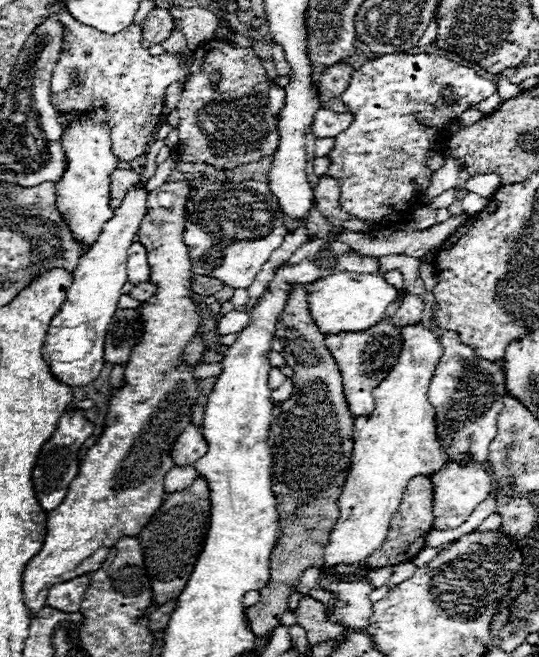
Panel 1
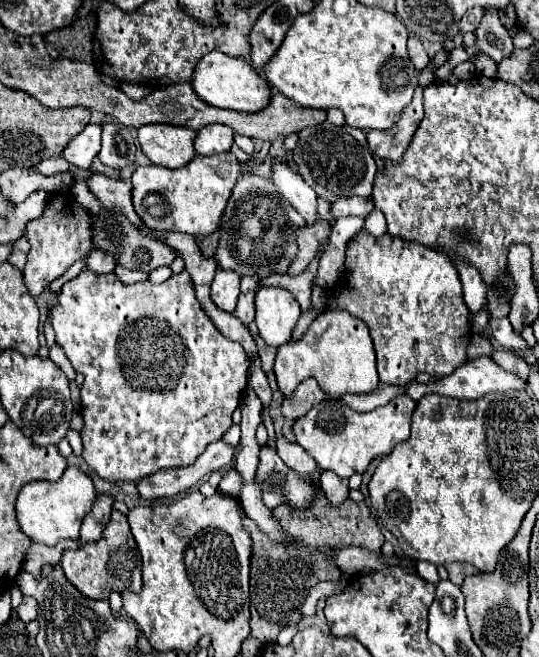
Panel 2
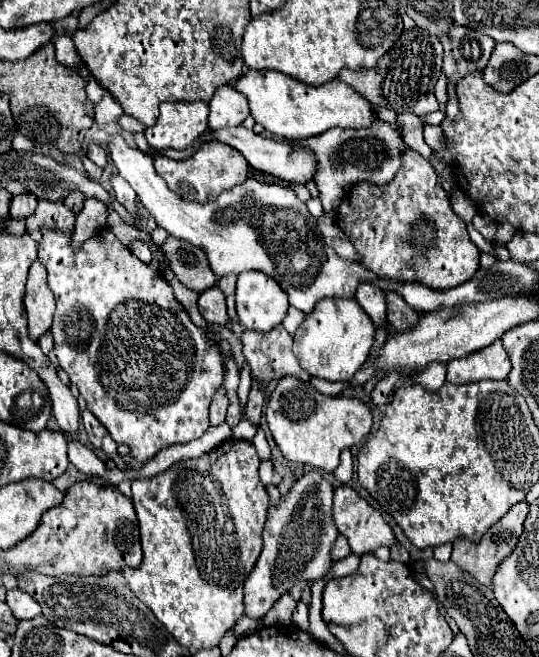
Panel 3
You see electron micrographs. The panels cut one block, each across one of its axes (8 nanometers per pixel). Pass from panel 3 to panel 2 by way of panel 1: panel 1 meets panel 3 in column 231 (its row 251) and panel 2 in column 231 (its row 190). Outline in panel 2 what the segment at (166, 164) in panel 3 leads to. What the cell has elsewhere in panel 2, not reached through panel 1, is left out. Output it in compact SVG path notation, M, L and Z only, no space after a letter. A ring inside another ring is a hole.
M230 152L214 156L196 154L186 166L176 170L154 164L138 166L132 174L134 208L148 228L206 236L218 228L238 176L240 162Z

